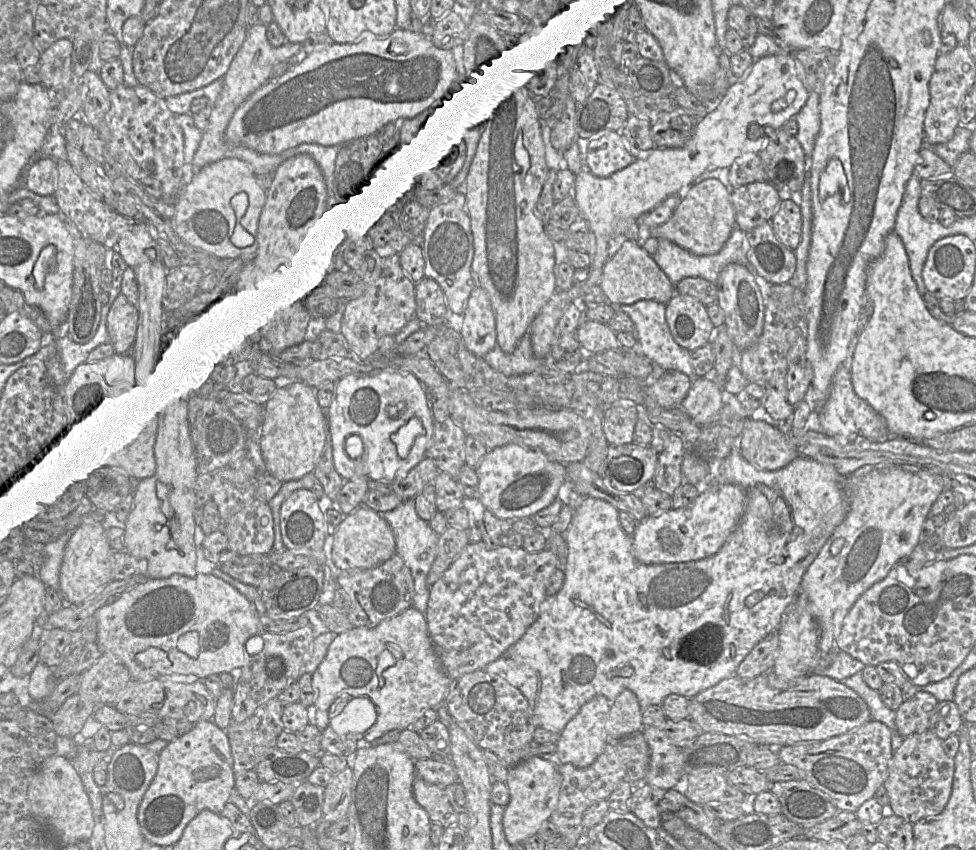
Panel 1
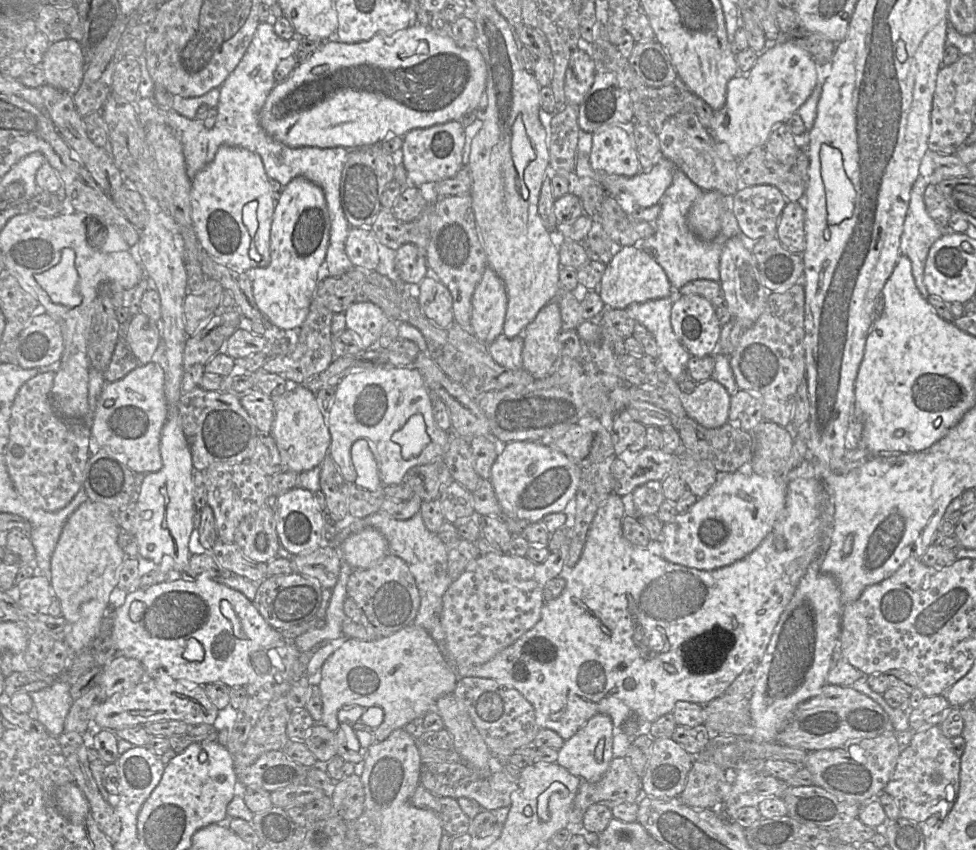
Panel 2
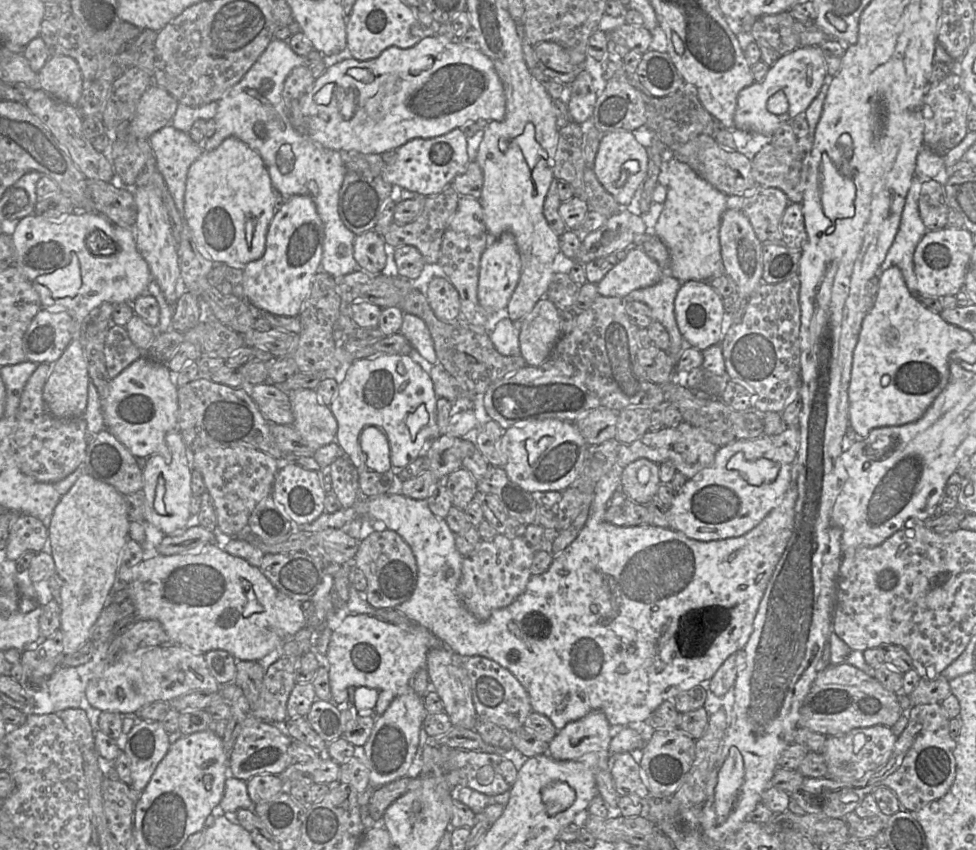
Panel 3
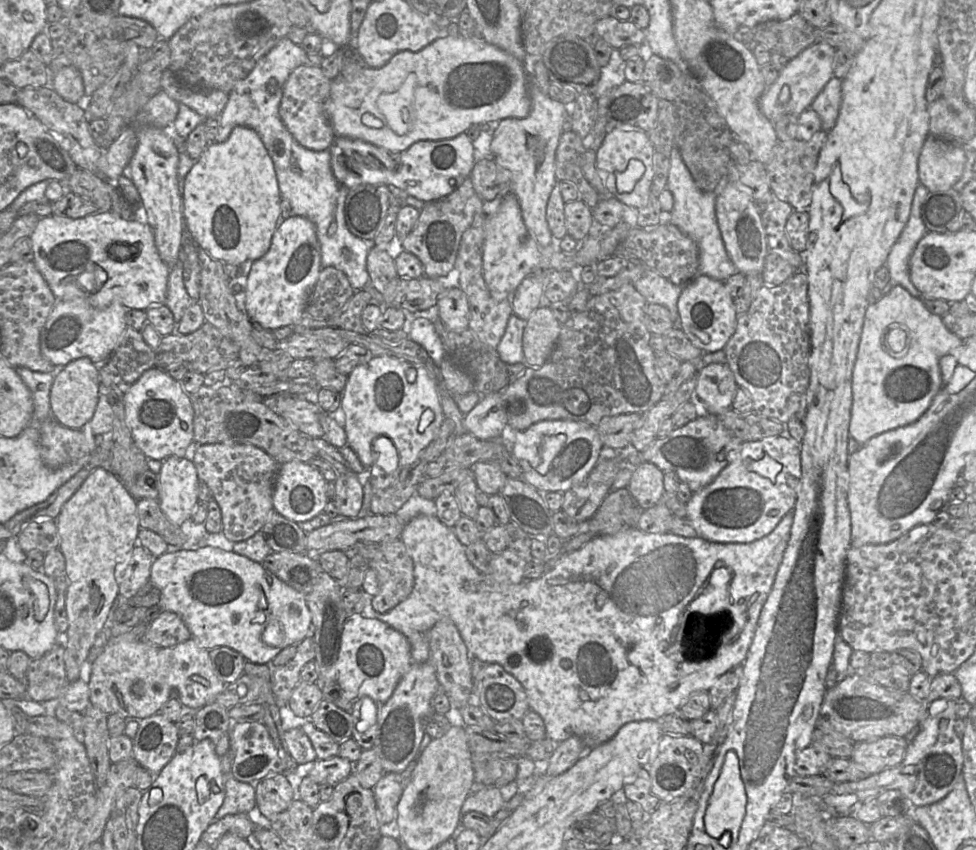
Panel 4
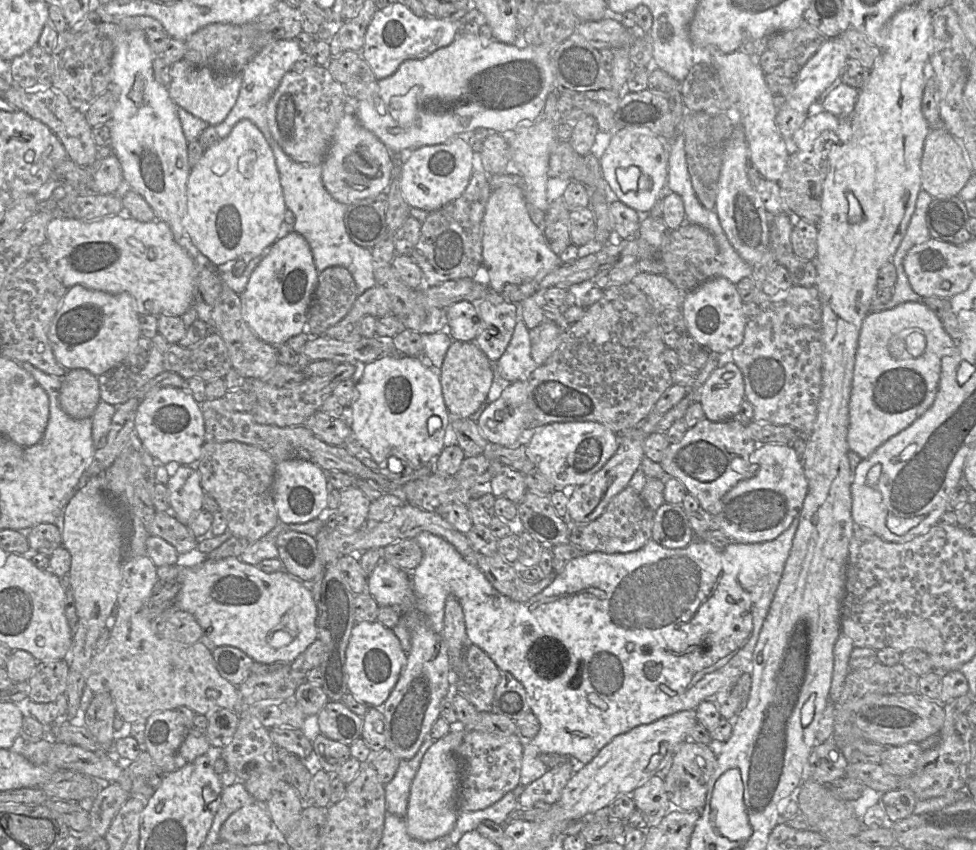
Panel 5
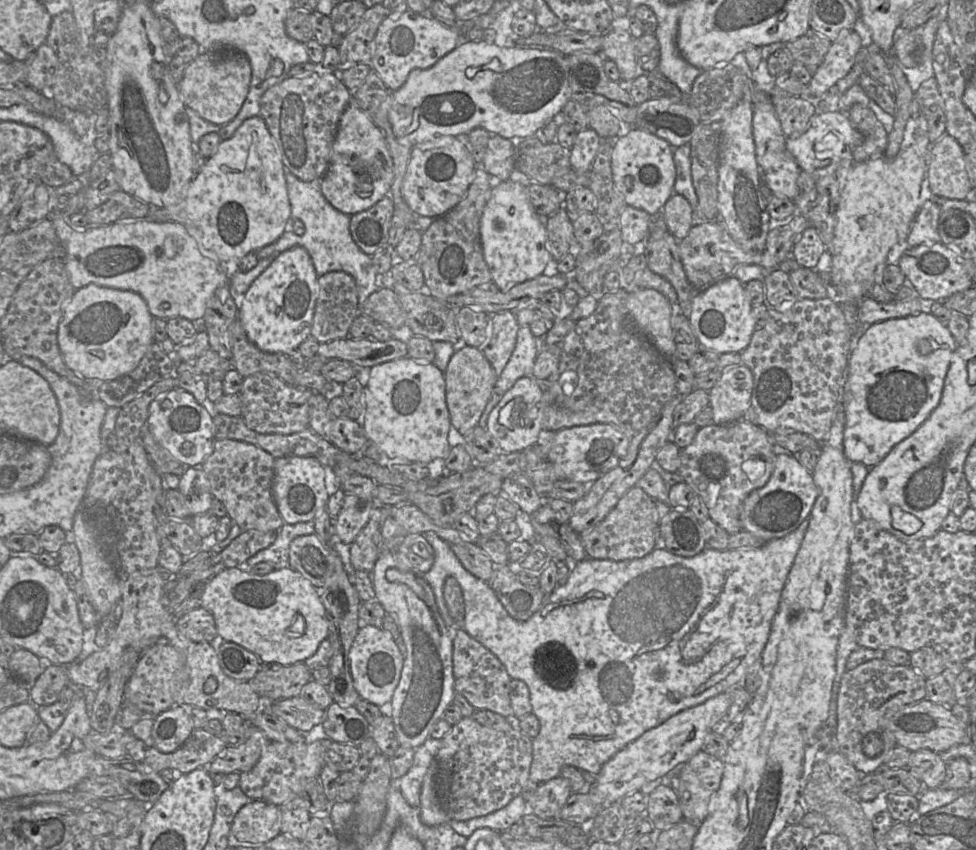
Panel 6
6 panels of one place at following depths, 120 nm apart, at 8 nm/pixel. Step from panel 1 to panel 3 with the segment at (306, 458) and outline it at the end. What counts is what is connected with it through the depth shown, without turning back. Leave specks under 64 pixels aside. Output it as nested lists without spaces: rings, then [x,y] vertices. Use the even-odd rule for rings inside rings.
[[[293,390],[287,393],[294,421],[292,427],[315,452],[336,443],[337,421],[329,407],[323,405],[314,390]]]

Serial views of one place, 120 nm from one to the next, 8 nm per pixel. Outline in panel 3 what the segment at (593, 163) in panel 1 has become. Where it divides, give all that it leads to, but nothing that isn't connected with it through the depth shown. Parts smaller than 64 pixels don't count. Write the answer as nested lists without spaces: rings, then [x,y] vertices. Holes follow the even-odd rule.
[[[616,130],[602,135],[594,159],[593,170],[598,181],[620,206],[628,206],[648,170],[648,151],[631,131]]]

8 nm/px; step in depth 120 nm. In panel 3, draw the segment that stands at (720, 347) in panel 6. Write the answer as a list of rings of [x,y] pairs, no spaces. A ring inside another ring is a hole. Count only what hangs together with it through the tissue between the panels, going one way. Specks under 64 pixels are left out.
[[[688,281],[682,284],[675,299],[676,323],[687,346],[701,352],[714,345],[720,345],[726,334],[726,313],[723,299],[709,282]]]

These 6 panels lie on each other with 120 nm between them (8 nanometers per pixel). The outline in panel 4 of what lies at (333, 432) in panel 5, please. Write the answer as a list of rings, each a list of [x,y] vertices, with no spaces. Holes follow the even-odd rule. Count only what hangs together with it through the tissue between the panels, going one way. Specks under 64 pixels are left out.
[[[279,395],[264,401],[270,410],[292,423],[300,432],[312,437],[322,438],[323,428],[320,424],[322,410],[315,402],[309,402],[304,396]]]

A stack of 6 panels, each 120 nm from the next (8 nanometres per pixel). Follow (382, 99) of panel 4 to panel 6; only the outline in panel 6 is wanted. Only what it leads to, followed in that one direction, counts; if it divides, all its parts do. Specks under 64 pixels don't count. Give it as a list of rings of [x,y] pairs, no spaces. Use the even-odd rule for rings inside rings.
[[[467,41],[442,57],[436,64],[428,69],[413,69],[405,83],[396,91],[390,92],[388,97],[388,119],[395,137],[408,145],[420,145],[443,136],[457,136],[468,134],[475,128],[483,128],[491,134],[497,134],[509,139],[516,144],[518,140],[533,137],[538,130],[542,129],[546,123],[561,113],[565,104],[571,99],[571,89],[569,85],[569,66],[565,55],[552,49],[537,49],[528,47],[499,47],[494,43],[480,41]]]

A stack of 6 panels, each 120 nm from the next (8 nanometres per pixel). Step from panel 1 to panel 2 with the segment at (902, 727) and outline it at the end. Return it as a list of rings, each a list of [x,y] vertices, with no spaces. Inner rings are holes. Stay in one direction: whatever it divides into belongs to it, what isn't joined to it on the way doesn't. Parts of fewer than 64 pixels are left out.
[[[943,695],[925,696],[917,708],[909,710],[910,730],[917,732],[941,724],[950,708]]]

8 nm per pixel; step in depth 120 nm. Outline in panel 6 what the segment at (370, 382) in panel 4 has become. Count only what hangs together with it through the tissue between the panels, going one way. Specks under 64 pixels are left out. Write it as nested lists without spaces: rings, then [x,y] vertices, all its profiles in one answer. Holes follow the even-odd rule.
[[[404,357],[371,367],[369,381],[364,387],[362,428],[368,440],[389,458],[405,458],[412,464],[423,465],[435,459],[446,459],[451,450],[448,443],[450,427],[444,372],[433,363],[418,362]]]

